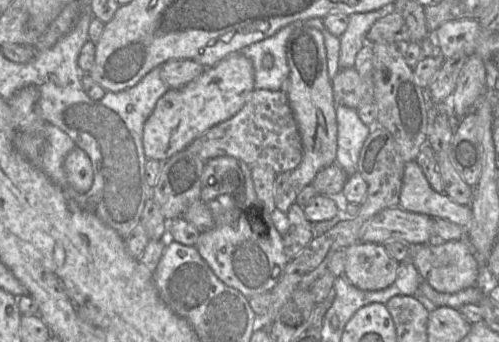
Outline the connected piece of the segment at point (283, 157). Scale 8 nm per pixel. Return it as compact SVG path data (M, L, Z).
M256 88L234 116L208 129L185 149L204 161L218 156L231 156L250 167L270 167L276 174L291 172L303 156L301 137L287 94L280 90Z

